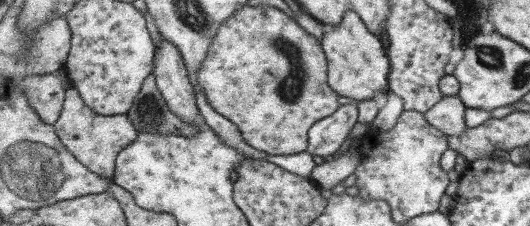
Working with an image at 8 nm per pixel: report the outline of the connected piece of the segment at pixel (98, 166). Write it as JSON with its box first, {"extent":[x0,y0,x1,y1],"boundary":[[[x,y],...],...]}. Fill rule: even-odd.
{"extent":[52,87,137,179],"boundary":[[[73,87],[64,90],[61,111],[52,126],[59,142],[81,165],[84,165],[91,173],[109,179],[114,172],[114,161],[117,154],[133,142],[137,135],[126,114],[98,116],[83,103],[82,97]]]}

